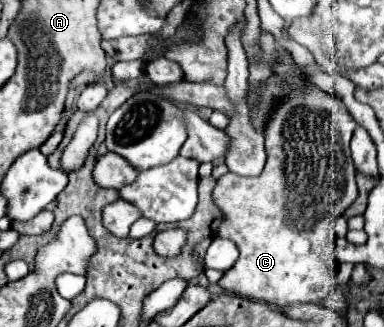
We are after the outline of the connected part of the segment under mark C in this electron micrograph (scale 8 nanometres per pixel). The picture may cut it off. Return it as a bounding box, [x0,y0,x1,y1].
[212,85,358,307]

